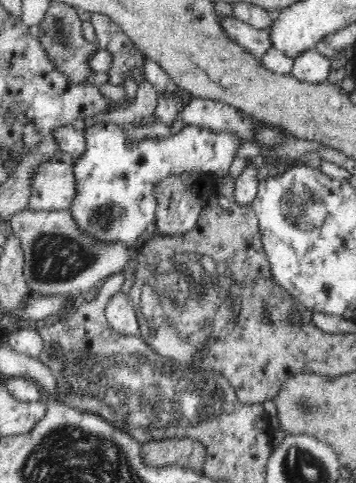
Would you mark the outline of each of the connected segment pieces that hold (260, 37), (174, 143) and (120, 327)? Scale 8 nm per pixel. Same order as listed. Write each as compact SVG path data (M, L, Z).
M219 17L219 25L224 29L228 38L243 46L255 57L262 57L270 48L268 29L257 29L236 17Z
M103 118L86 128L86 152L74 159L77 186L69 211L78 229L104 243L118 241L135 250L142 243L140 236L155 213L154 182L175 171L206 171L216 177L228 175L236 150L245 142L231 131L215 131L197 124L184 125L164 141L150 138L133 143L126 139L125 132L121 125Z
M121 292L110 297L105 307L105 316L110 327L121 335L139 336L136 306Z

